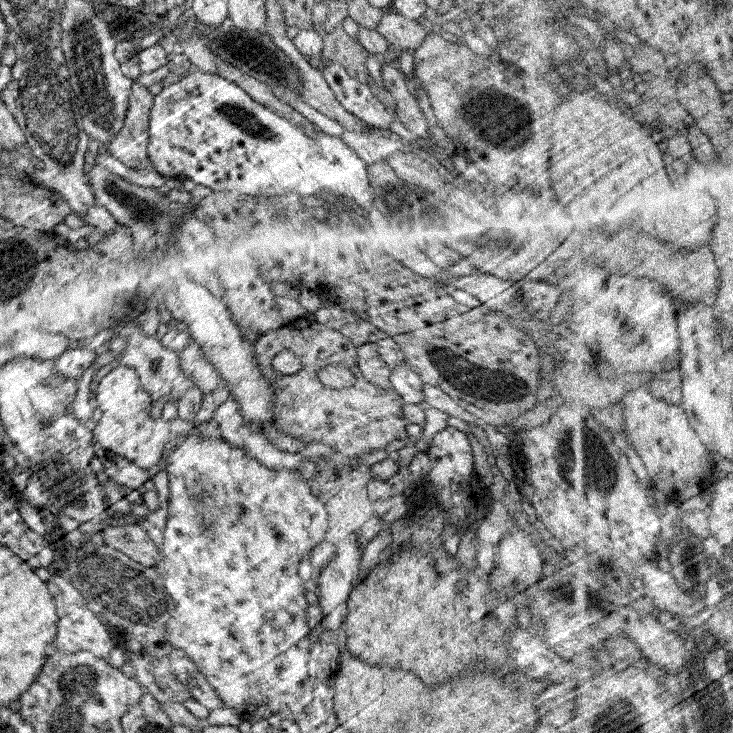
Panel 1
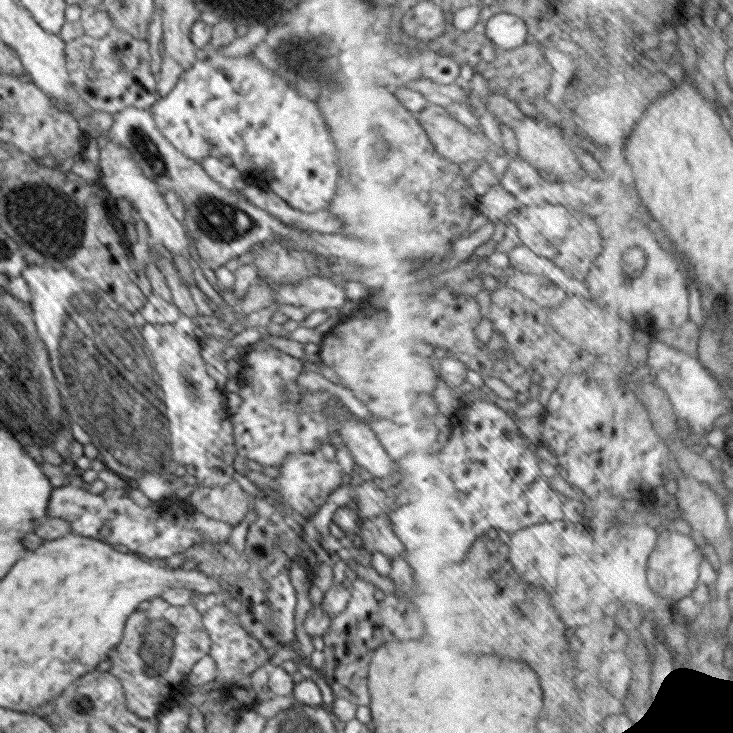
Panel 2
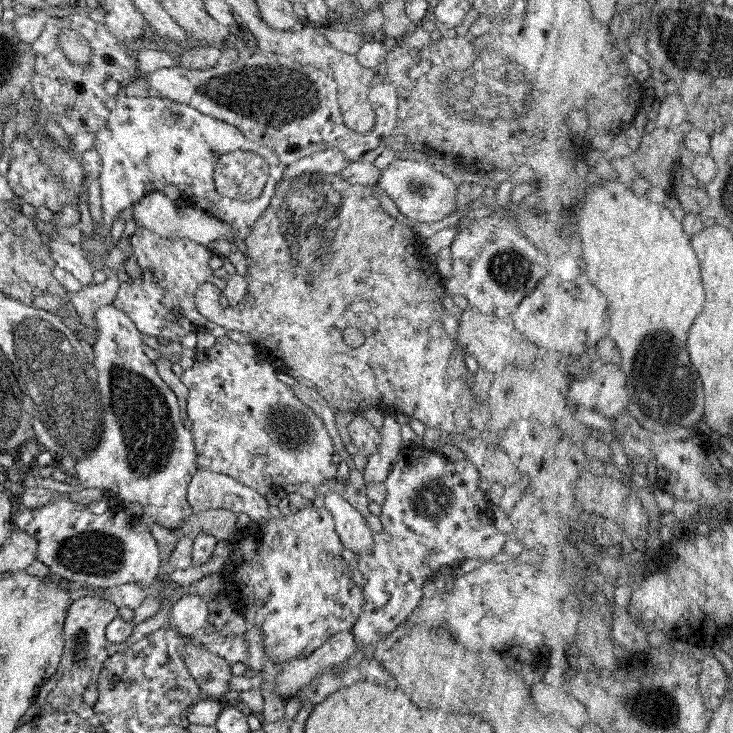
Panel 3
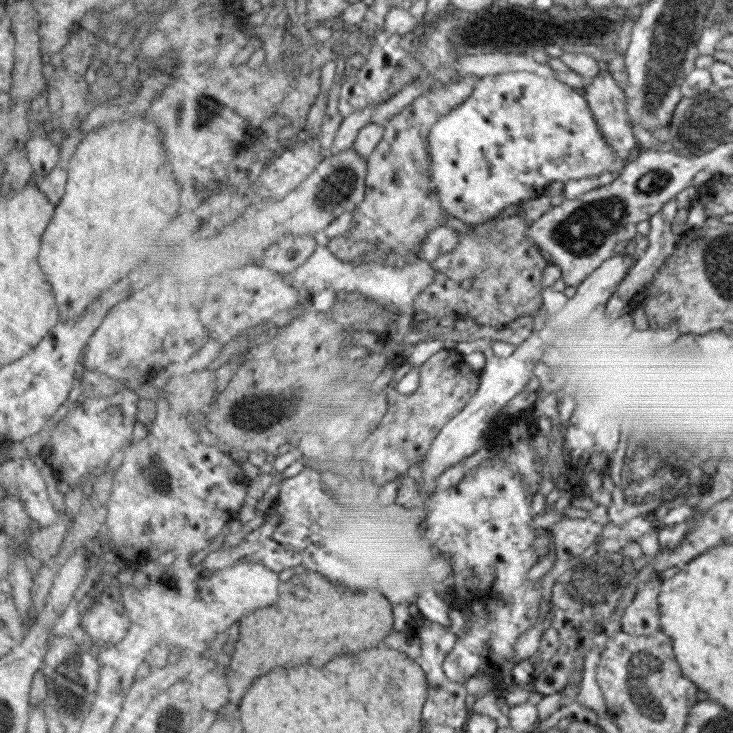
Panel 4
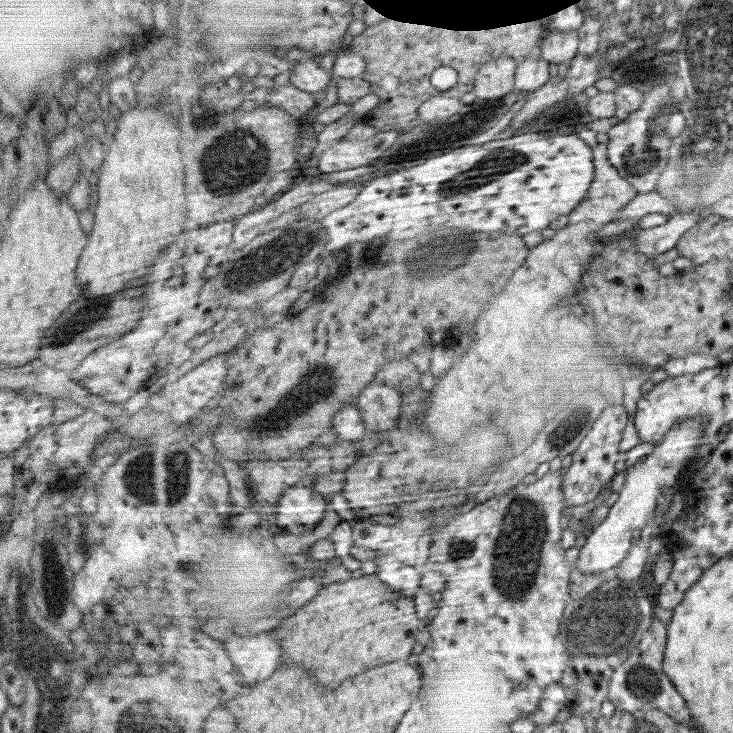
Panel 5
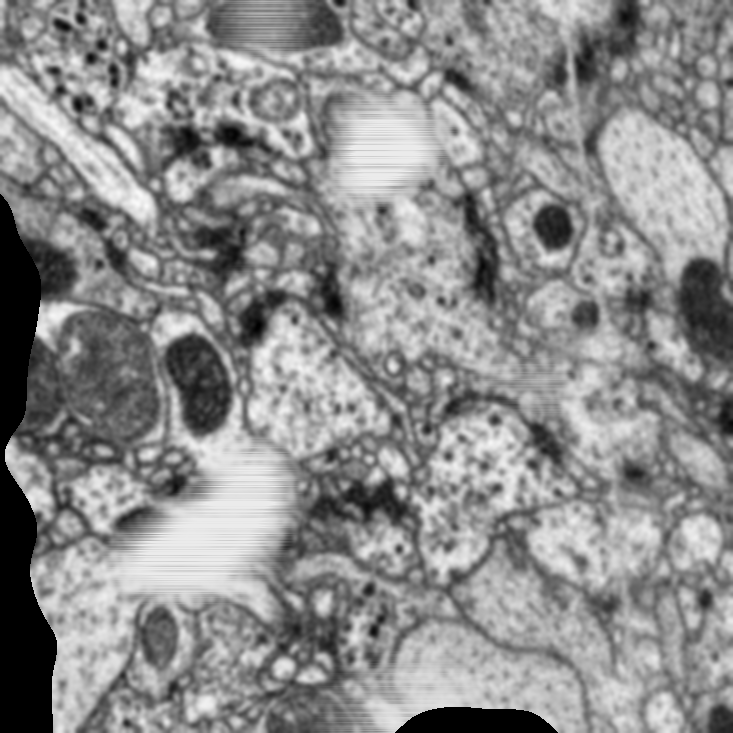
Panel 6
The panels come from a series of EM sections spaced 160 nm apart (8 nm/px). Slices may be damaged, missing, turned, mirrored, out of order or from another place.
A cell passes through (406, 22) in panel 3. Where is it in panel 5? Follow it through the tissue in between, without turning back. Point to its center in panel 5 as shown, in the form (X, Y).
(294, 103)

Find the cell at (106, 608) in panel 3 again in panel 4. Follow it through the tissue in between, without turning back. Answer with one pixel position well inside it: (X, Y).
(649, 699)

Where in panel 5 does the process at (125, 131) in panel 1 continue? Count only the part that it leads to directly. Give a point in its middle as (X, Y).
(505, 378)

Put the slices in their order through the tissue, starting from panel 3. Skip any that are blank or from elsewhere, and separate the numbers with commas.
3, 6, 2, 4, 1, 5

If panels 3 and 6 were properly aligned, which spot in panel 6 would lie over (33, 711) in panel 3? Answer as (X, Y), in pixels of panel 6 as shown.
(120, 690)

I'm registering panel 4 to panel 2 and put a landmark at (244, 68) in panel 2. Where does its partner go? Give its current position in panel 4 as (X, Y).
(531, 91)

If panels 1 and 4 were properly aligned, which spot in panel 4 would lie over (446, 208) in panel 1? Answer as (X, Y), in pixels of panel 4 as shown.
(286, 189)

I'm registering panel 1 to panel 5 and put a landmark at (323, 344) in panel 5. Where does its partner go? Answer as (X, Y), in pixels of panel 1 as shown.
(420, 316)

